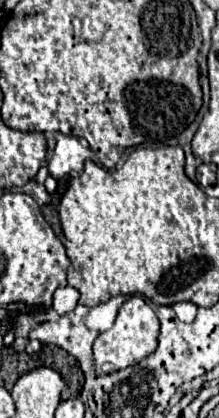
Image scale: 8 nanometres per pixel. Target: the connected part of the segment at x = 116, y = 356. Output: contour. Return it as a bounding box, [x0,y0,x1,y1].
[94,297,158,374]

